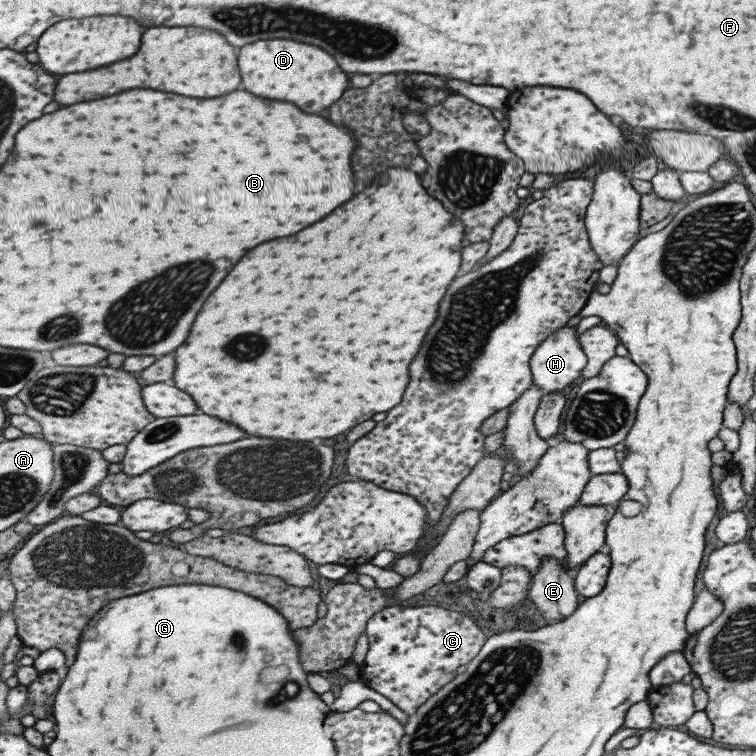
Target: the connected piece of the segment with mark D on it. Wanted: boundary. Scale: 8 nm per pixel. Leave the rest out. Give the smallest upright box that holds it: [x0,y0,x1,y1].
[238,40,350,114]

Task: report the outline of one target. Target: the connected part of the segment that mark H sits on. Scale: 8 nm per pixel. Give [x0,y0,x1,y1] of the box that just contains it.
[530,326,587,395]

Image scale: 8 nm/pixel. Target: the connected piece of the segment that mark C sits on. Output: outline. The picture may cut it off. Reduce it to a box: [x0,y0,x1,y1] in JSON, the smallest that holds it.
[360,605,486,716]

